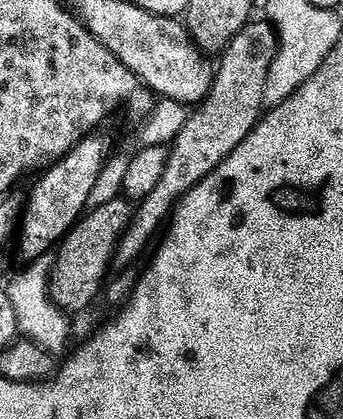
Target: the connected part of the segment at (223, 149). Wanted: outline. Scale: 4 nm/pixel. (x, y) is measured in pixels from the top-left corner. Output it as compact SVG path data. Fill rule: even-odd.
M252 20L245 28L241 28L241 32L237 32L237 36L233 36L218 59L211 93L196 109L200 110L188 117L180 134L171 142L165 172L157 188L153 188L153 192L149 192L149 196L142 198L134 207L129 228L123 234L115 253L116 267L131 268L146 252L147 245L156 241L165 221L183 201L183 197L198 182L205 181L254 132L265 113L265 80L269 80L269 68L278 51L279 35L266 20Z

